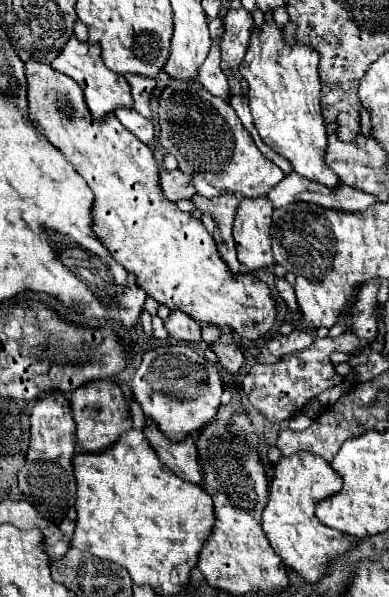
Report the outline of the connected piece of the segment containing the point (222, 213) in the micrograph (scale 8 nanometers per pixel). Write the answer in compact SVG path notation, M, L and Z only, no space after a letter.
M196 194L192 200L194 200L196 208L200 208L205 214L210 214L216 222L219 236L217 235L215 241L224 262L230 266L232 272L240 272L240 264L236 260L236 246L234 246L234 240L232 240L232 227L238 208L238 198L224 194L220 198L208 199Z

